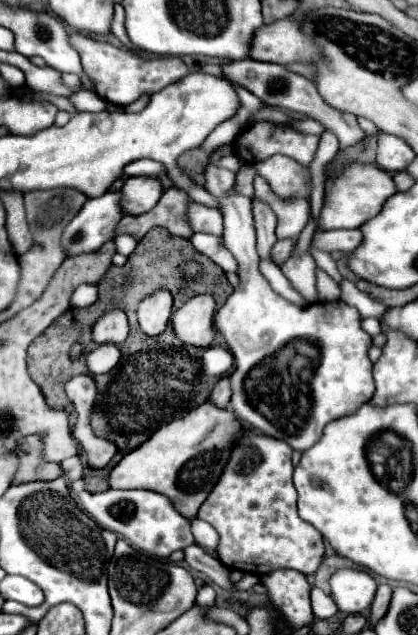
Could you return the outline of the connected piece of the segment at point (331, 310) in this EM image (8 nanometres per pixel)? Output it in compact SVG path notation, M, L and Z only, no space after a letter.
M224 145L220 153L210 155L210 165L206 165L206 189L220 201L224 217L224 245L238 259L240 287L228 297L228 301L218 309L214 317L216 329L224 335L234 359L236 371L230 375L232 381L232 401L230 409L248 423L252 429L262 431L262 435L272 435L274 439L286 441L294 451L308 451L324 433L324 427L366 403L374 395L372 361L368 359L368 347L372 345L370 335L360 327L360 313L346 305L344 301L324 301L306 307L298 307L284 297L280 297L258 269L256 235L252 219L252 199L242 195L228 195L234 185L236 175L228 169L212 165L224 155L232 153L232 145Z

